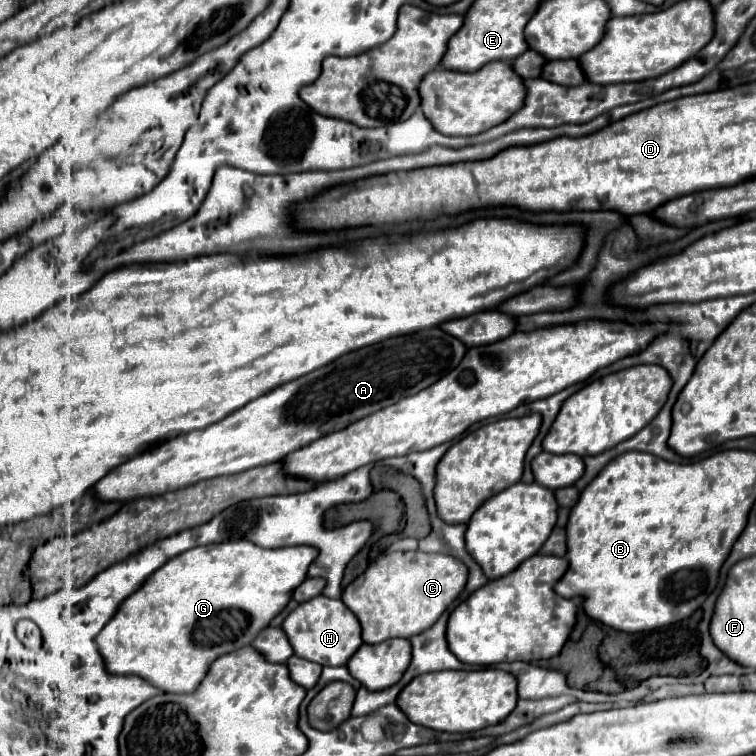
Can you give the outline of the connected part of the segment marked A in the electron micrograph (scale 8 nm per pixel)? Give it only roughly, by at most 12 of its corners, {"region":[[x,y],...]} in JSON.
{"region":[[468,347],[358,349],[96,483],[152,497],[282,461],[430,387]]}

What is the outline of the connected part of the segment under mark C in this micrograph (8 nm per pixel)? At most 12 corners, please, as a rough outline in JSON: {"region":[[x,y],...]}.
{"region":[[444,553],[380,555],[342,593],[368,645],[434,625],[468,581]]}

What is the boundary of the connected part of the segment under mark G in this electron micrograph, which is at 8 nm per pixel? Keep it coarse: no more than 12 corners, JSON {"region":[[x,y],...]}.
{"region":[[194,547],[98,633],[106,669],[192,693],[318,549]]}

